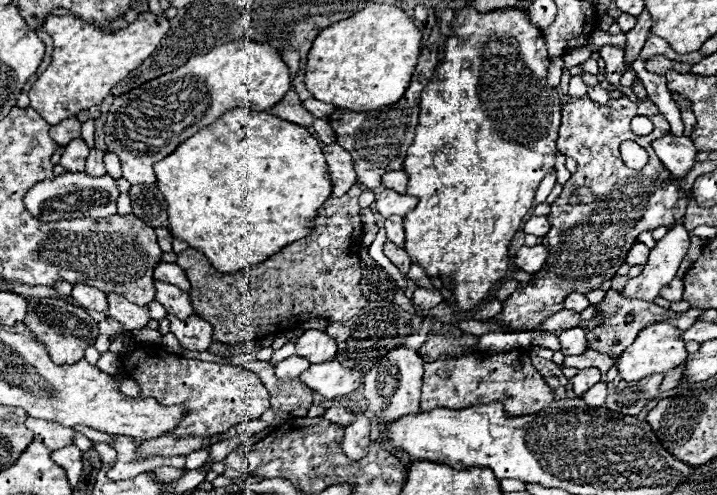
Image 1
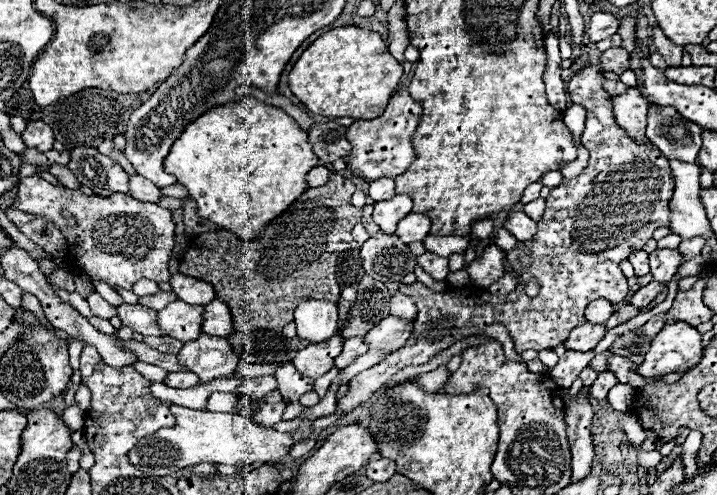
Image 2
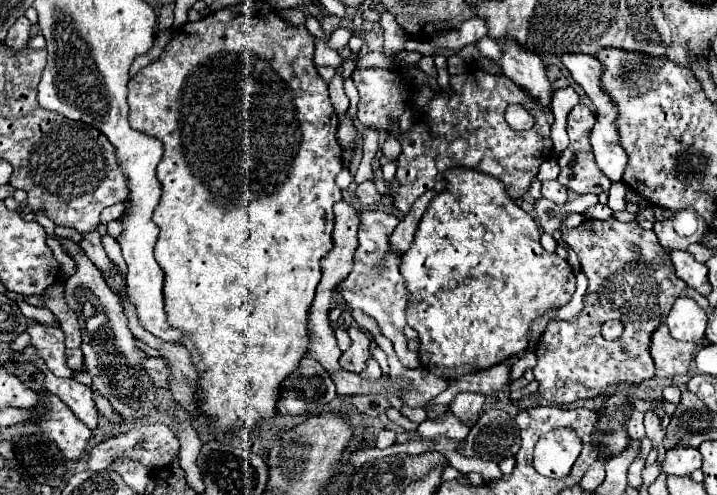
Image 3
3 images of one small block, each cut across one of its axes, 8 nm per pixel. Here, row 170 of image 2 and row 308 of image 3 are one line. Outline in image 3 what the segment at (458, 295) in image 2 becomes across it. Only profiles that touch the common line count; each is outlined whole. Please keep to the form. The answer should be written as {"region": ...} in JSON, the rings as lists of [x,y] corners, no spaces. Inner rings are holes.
{"region":[[[612,216],[608,220],[586,220],[578,228],[562,228],[560,232],[564,244],[568,244],[580,258],[582,272],[588,276],[588,290],[584,294],[584,308],[578,316],[550,322],[540,336],[540,342],[536,344],[538,364],[534,368],[534,378],[540,382],[538,392],[546,400],[564,406],[578,398],[606,396],[608,390],[618,384],[640,386],[644,380],[650,380],[654,376],[654,360],[650,356],[652,332],[666,322],[674,300],[684,292],[686,284],[674,274],[670,254],[660,246],[656,234],[652,230],[642,230],[636,222],[620,222]],[[614,318],[624,324],[624,332],[618,340],[608,342],[602,338],[600,326]]]}

